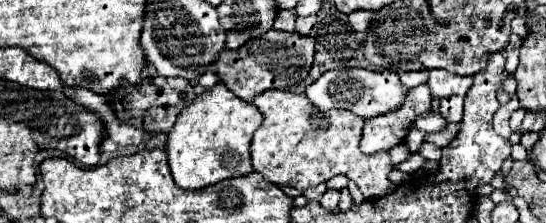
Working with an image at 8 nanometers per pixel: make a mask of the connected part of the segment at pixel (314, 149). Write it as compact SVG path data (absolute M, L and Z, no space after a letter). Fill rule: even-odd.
M266 90L254 98L254 106L264 114L264 122L252 138L252 166L268 182L306 190L336 174L344 174L358 184L366 200L384 198L396 190L396 184L388 180L388 174L394 168L388 151L366 155L358 148L364 118L358 118L350 110L320 112L306 94L290 90Z

